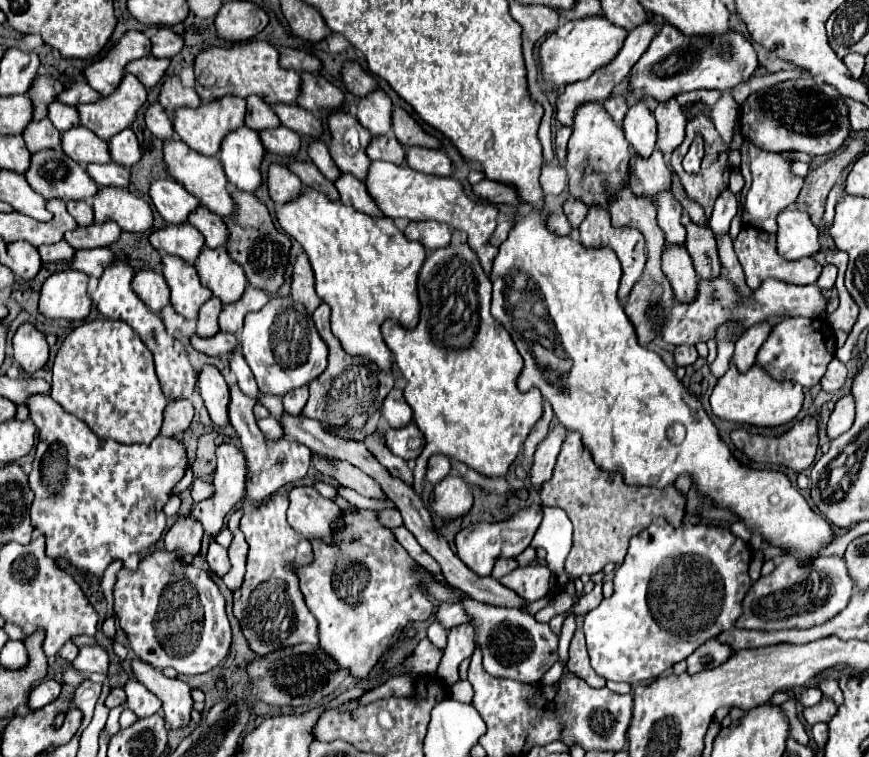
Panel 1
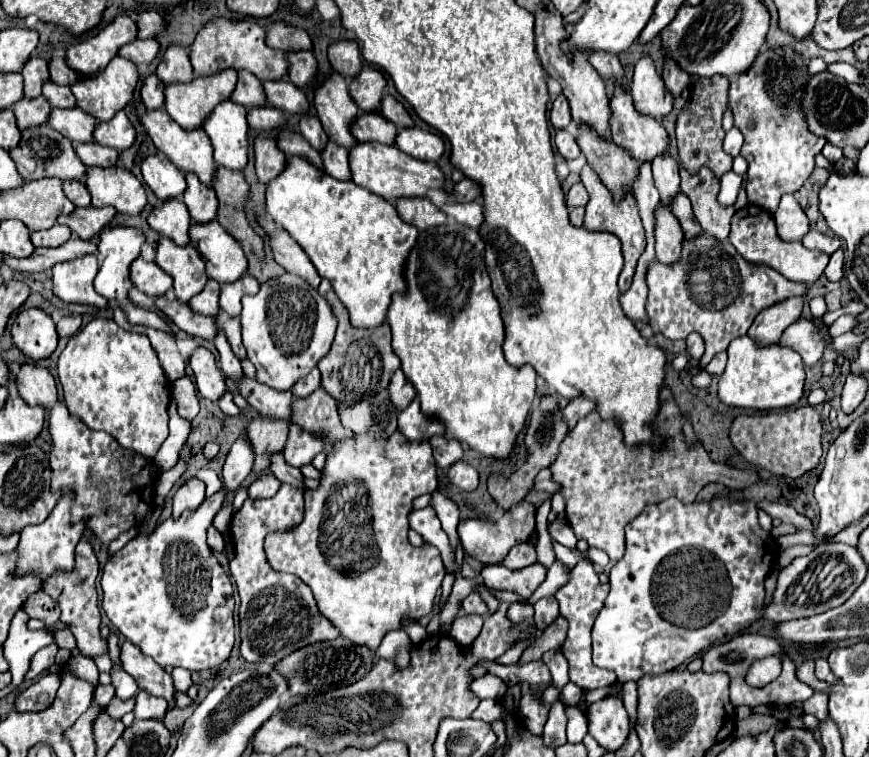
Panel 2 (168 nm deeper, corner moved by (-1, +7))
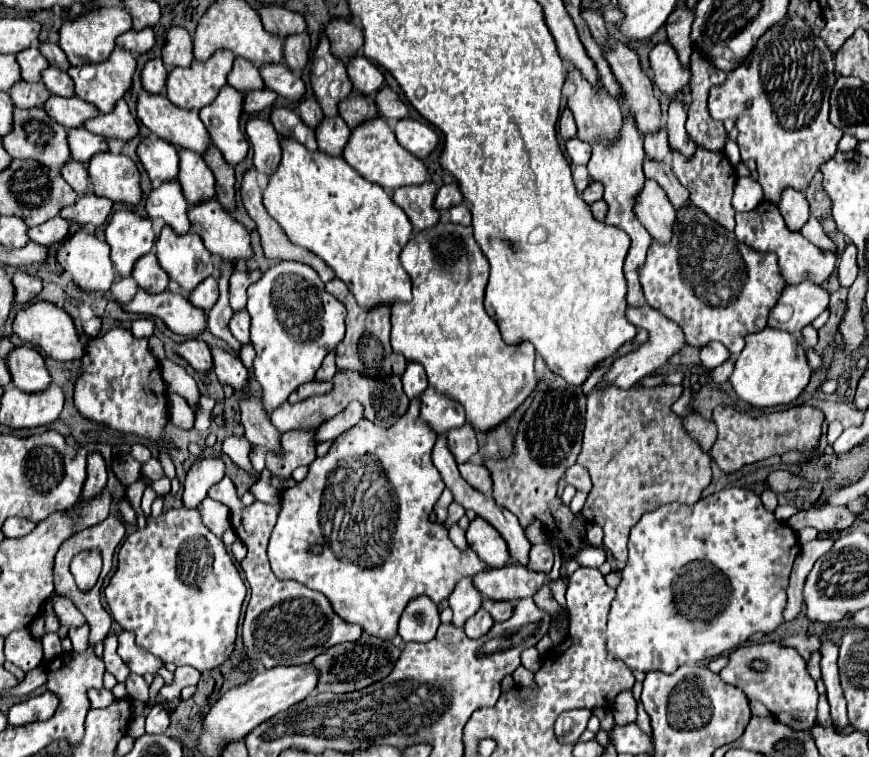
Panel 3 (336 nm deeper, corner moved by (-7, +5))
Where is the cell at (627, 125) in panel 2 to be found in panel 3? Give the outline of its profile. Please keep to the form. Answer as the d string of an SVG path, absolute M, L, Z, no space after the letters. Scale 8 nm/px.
M617 43L617 47L613 47L613 51L609 51L609 55L605 55L605 59L609 61L609 67L613 71L613 77L619 83L619 89L621 89L619 105L621 105L623 115L627 115L627 113L633 115L633 121L635 121L641 137L645 137L647 133L661 131L661 109L659 109L659 101L657 101L657 97L653 93L651 79L641 71L641 65L639 65L637 55L629 47L625 47L623 43Z

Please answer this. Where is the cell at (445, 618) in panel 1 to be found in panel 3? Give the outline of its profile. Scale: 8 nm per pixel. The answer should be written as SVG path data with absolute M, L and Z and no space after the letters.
M483 601L483 609L495 619L495 621L505 621L509 619L509 615L513 613L513 605L511 603L497 603L497 601Z

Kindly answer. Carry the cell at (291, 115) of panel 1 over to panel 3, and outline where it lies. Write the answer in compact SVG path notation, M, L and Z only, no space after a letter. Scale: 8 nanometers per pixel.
M285 63L269 65L259 71L261 79L265 81L265 87L285 97L287 101L301 101L305 97L305 83L293 71L289 71Z

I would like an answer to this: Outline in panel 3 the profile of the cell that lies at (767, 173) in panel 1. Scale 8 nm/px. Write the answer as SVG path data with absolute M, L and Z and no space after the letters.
M791 17L773 25L757 41L749 59L731 71L721 87L713 87L709 93L711 117L715 121L735 119L741 159L755 159L757 181L767 201L779 203L787 187L803 193L819 167L835 155L843 131L829 123L829 91L833 83L833 53L821 37L813 35L805 19Z

